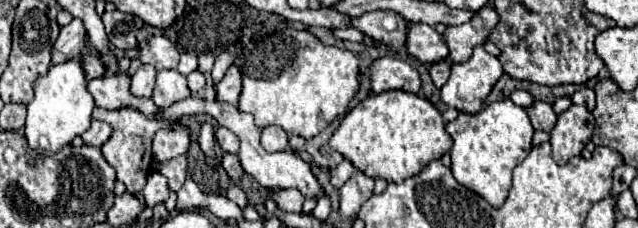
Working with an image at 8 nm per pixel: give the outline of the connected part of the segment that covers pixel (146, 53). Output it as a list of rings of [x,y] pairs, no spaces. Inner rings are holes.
[[[151,36],[141,48],[141,62],[151,64],[157,70],[171,70],[179,64],[179,50],[165,36]]]

